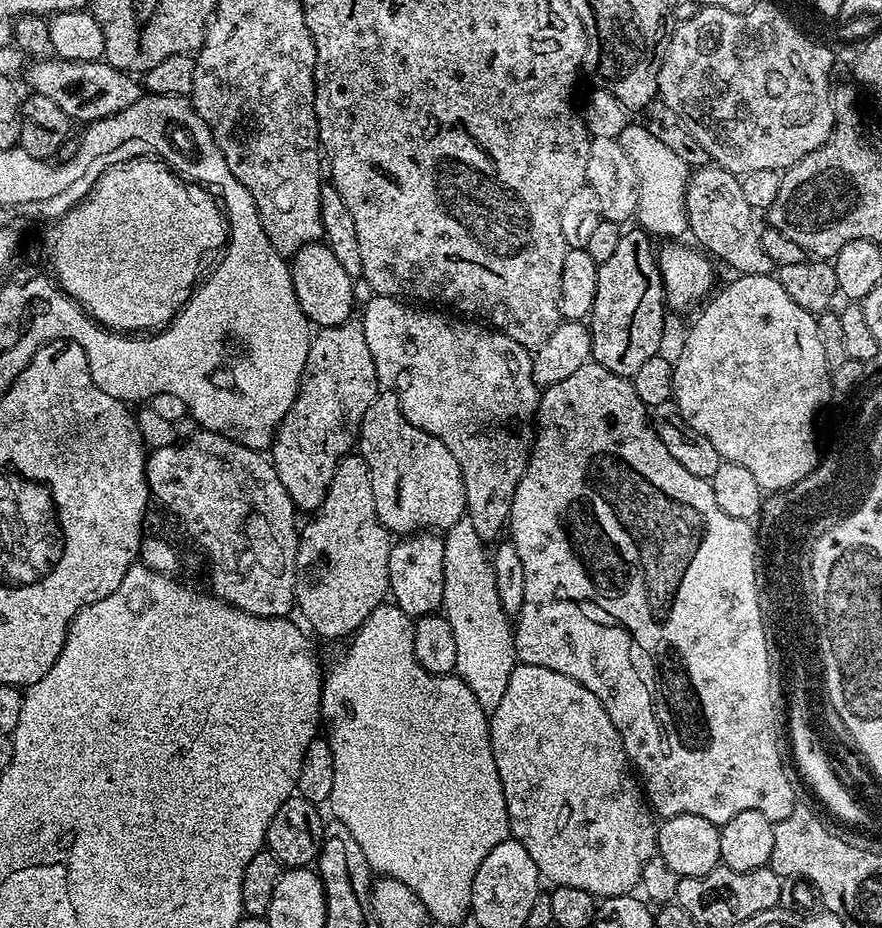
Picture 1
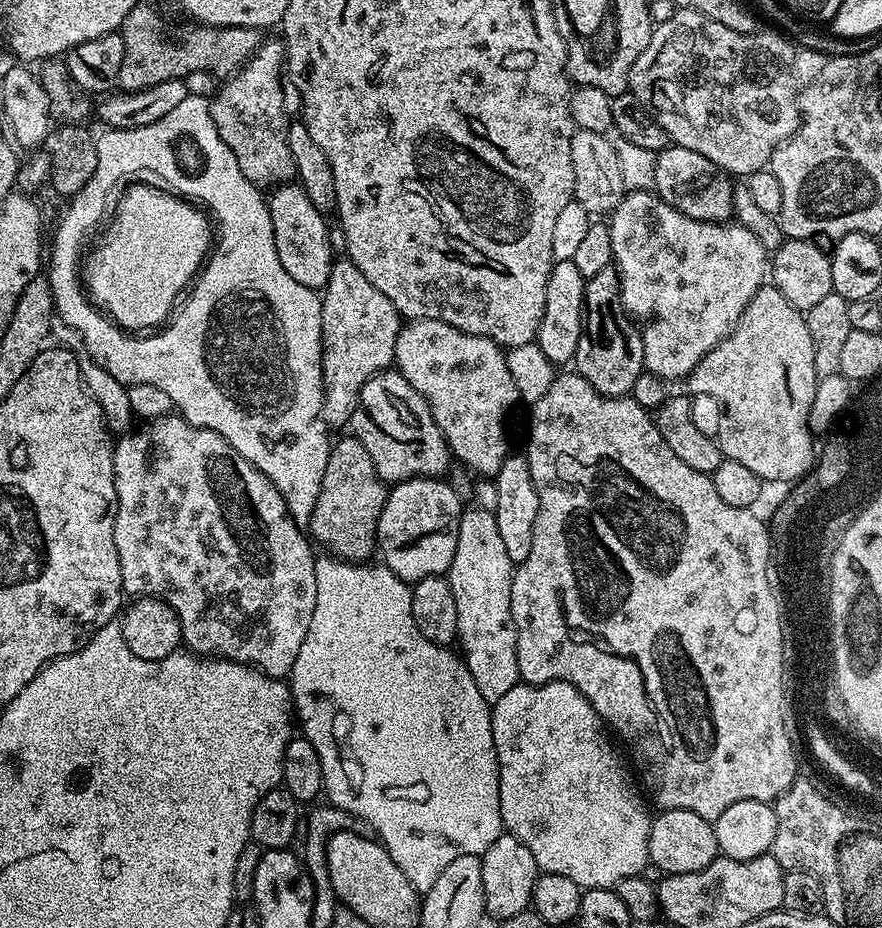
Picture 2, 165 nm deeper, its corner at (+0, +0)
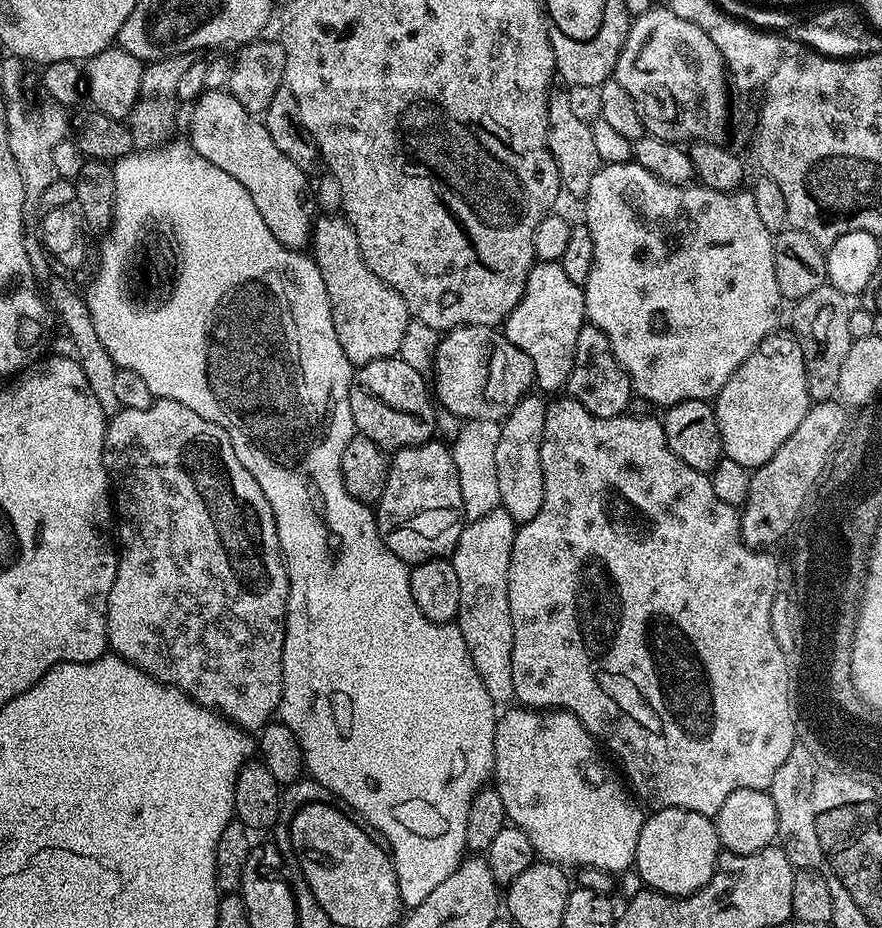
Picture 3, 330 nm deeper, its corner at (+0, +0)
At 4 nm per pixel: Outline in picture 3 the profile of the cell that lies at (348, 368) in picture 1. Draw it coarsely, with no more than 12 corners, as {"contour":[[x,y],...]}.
{"contour":[[317,215],[310,248],[334,334],[359,366],[395,357],[410,313],[354,226]]}

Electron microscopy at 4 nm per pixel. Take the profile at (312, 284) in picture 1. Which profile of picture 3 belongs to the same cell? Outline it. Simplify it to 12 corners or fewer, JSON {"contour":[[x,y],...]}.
{"contour":[[231,91],[191,108],[194,151],[246,186],[284,248],[318,215],[294,166]]}

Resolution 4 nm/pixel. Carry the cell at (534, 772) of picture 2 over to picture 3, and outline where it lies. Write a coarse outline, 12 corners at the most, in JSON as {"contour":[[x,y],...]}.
{"contour":[[569,712],[496,721],[494,787],[537,857],[613,874],[646,812]]}

